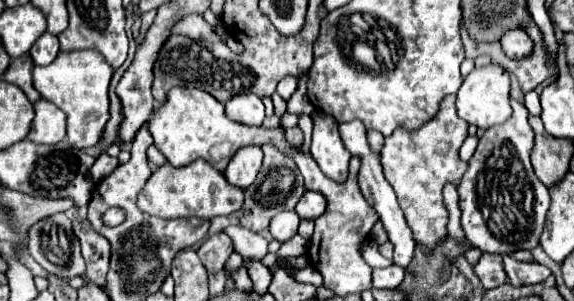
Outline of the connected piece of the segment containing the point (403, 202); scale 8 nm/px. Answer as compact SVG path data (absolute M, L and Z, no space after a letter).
M446 96L440 102L438 114L418 130L410 132L404 128L396 128L394 134L386 138L386 144L380 152L384 176L396 192L398 204L404 212L404 218L408 220L408 226L412 228L416 244L422 246L426 252L432 252L438 242L448 238L448 210L444 206L442 188L448 182L458 186L460 178L468 170L468 162L462 162L458 158L458 150L468 136L468 124L458 118L454 102L456 96Z

